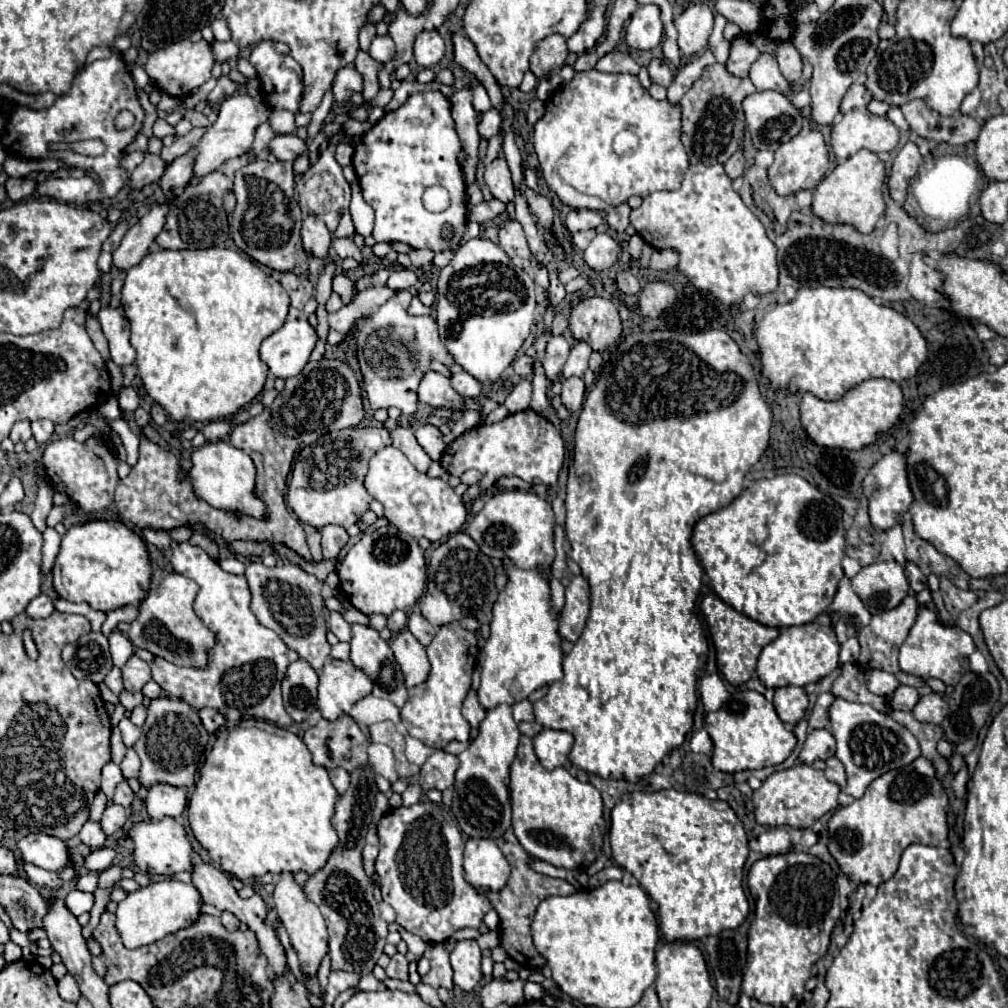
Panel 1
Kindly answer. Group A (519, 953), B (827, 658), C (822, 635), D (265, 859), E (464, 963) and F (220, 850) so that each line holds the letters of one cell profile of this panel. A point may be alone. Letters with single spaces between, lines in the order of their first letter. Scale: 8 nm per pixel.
A
B C
D F
E

